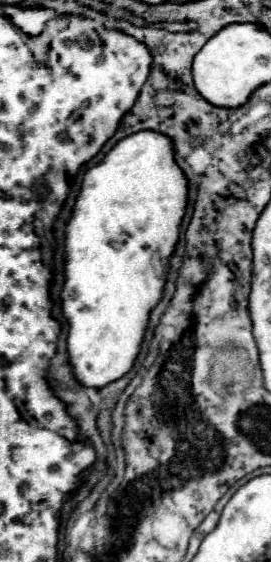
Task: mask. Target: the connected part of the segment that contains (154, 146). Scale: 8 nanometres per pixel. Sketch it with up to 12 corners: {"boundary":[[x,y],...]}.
{"boundary":[[161,133],[85,171],[61,311],[79,385],[133,367],[187,179]]}

